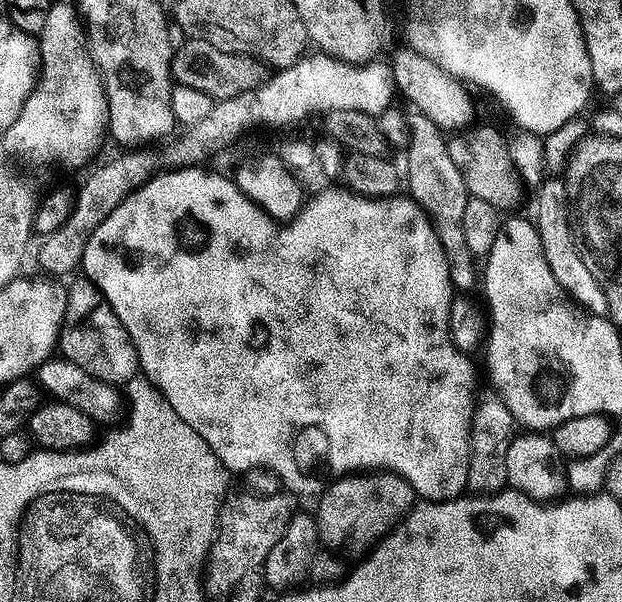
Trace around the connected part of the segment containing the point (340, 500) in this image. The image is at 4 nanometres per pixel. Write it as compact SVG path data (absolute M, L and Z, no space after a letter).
M360 471L330 482L318 501L313 516L322 548L358 558L370 553L411 512L417 494L414 487L396 473Z

